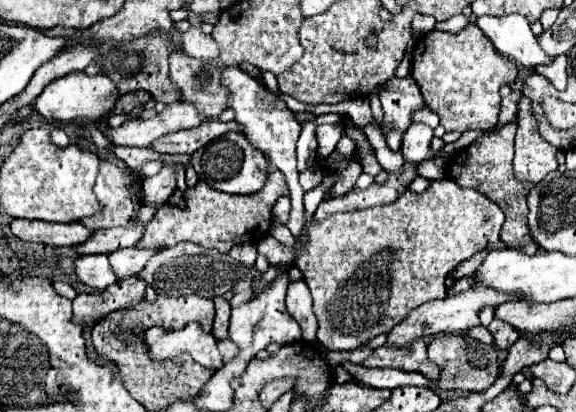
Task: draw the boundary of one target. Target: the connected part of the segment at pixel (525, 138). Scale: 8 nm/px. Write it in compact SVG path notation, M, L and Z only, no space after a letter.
M523 95L517 107L519 107L519 133L515 137L513 173L515 179L535 185L549 171L557 169L557 159L555 159L557 149L539 135L537 119L533 117L531 99Z

